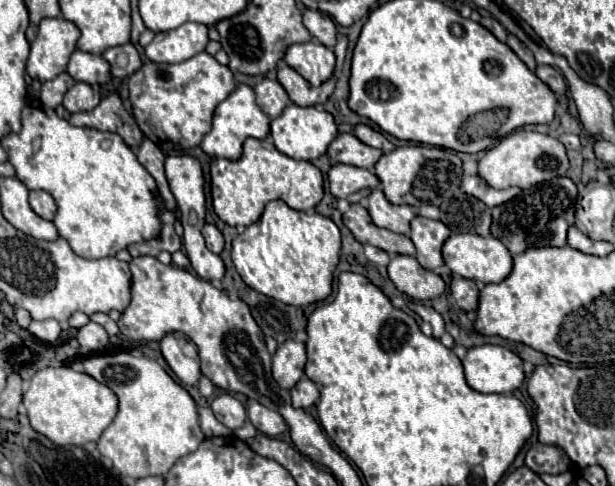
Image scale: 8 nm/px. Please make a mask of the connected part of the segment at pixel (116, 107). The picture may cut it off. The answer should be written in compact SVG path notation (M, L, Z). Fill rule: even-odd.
M111 94L111 96L103 98L99 102L99 106L93 108L93 110L89 110L89 112L71 114L69 116L69 122L73 126L87 126L87 128L95 128L95 130L115 132L133 150L137 150L139 144L145 138L143 132L139 130L139 126L135 124L135 118L123 106L123 102L121 102L121 98L117 94Z

